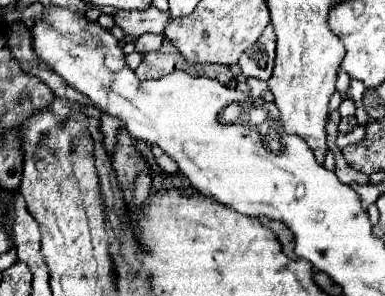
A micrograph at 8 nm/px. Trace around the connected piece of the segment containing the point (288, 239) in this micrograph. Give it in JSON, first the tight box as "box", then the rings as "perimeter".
{"box":[264,219,294,257],"perimeter":[[[266,219],[266,221],[264,221],[264,225],[266,225],[268,229],[272,229],[272,231],[276,231],[276,235],[278,235],[278,239],[280,239],[280,243],[282,243],[284,253],[290,257],[290,247],[294,247],[292,231],[290,231],[286,225],[280,225],[278,221],[272,221],[272,219]]]}

